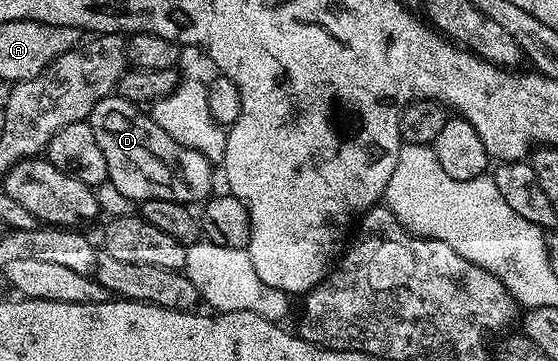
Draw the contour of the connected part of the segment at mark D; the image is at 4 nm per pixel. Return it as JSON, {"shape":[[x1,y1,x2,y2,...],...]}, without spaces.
{"shape":[[113,93,94,105,86,121,90,129,94,129,94,137,106,157,108,182,113,183,118,193,127,199,161,199,200,205,213,194,214,163,203,153,174,141,170,134,163,132,155,123,151,114,137,104]]}

